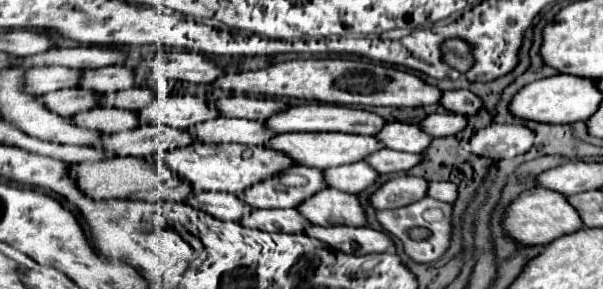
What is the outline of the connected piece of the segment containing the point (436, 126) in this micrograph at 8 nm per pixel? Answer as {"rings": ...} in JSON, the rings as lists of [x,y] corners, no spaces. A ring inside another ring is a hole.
{"rings":[[[428,115],[418,123],[418,127],[422,131],[428,131],[428,135],[432,137],[456,135],[466,127],[466,117],[464,115]]]}

